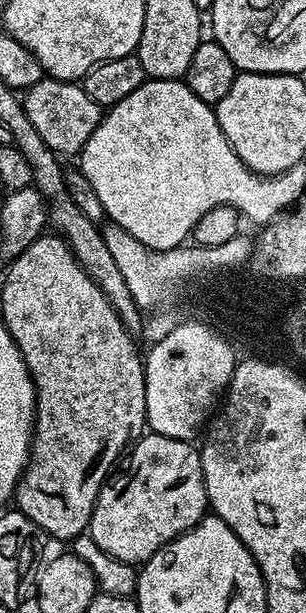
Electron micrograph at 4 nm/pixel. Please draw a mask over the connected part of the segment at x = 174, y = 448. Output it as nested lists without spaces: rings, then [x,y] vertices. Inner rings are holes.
[[[149,431],[136,438],[128,457],[125,470],[114,472],[99,491],[87,532],[107,555],[143,563],[205,518],[209,500],[196,444]]]

